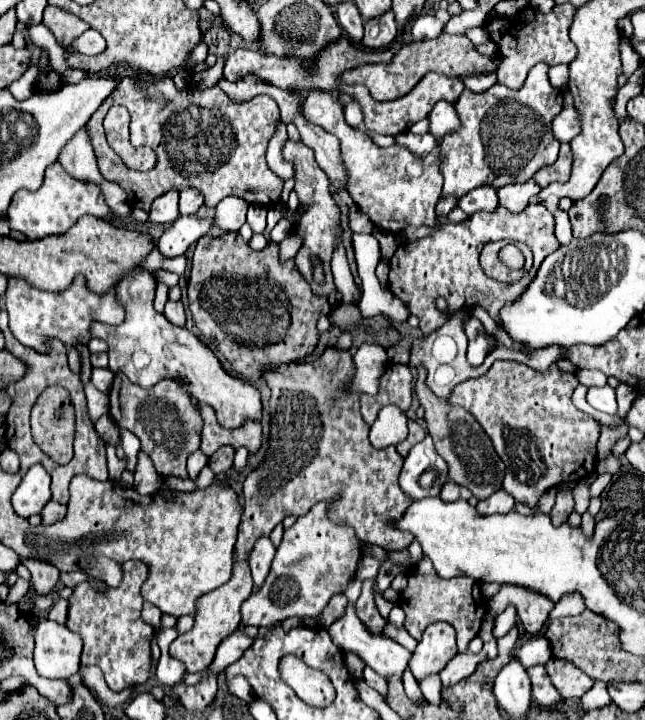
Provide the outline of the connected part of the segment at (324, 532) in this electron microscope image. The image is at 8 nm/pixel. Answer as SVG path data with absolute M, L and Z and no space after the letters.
M315 504L309 514L297 518L297 522L285 530L265 584L241 606L243 624L275 626L281 622L281 606L283 618L319 616L329 600L335 594L343 594L355 578L361 560L361 542L349 526L333 524L325 516L325 508L327 504Z

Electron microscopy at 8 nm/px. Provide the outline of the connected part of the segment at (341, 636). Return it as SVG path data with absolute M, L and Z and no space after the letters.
M347 606L347 612L343 618L335 620L329 628L329 634L333 636L333 642L343 650L343 652L353 652L357 656L361 656L361 660L373 668L379 676L383 678L391 678L391 676L403 676L403 672L409 668L409 660L411 660L411 652L407 648L403 648L399 642L387 638L385 634L371 634L369 628L355 616L353 606Z

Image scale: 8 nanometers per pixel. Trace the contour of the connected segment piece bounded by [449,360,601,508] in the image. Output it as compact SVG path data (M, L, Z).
M497 360L479 378L469 378L457 384L449 396L449 404L461 406L475 416L483 430L493 440L499 458L507 466L503 488L521 504L535 508L539 498L565 480L583 480L595 470L597 440L601 424L591 416L577 410L571 402L573 374L563 374L555 364L547 372L537 372L525 364L513 360Z

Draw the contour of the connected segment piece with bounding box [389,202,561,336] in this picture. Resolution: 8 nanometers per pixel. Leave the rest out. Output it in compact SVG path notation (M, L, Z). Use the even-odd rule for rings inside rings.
M541 202L529 204L519 214L511 214L499 206L491 214L477 212L459 224L441 226L437 232L433 232L427 238L405 242L401 246L401 252L397 248L395 256L389 260L389 266L391 266L389 290L407 304L411 314L415 314L421 320L419 328L425 336L429 336L431 332L441 328L441 324L445 324L449 320L449 316L461 308L481 306L489 312L489 316L493 320L499 322L499 318L497 318L499 310L507 302L517 302L517 298L521 298L521 294L533 282L535 270L539 270L541 262L557 248L561 248L561 244L555 236L555 218L545 208L545 204L541 204ZM503 238L509 238L515 242L525 242L531 248L533 258L535 258L531 274L523 276L515 284L501 284L501 282L487 278L477 262L479 248L483 244L493 242L493 240L503 240ZM395 264L397 264L397 268L395 268ZM437 298L447 300L447 312L441 312L437 308L437 304L435 304Z

